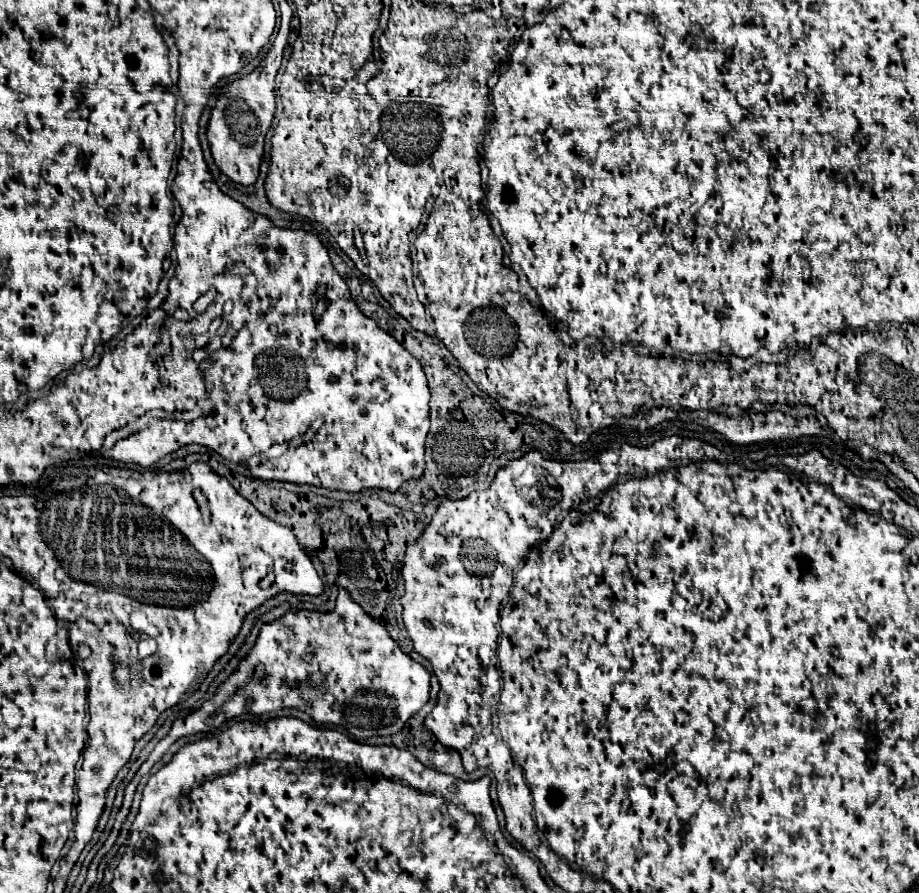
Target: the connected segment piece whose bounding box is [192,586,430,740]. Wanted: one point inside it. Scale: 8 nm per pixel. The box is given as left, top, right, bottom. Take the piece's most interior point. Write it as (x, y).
(341, 667)

